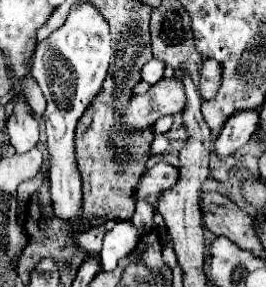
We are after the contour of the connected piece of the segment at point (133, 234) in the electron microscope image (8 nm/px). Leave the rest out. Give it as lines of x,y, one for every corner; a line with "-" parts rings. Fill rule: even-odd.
118,221
114,229
104,235
104,247
100,251
102,269
114,271
118,267
118,261
134,251
134,247
138,245
138,239
140,239
140,233
130,221

